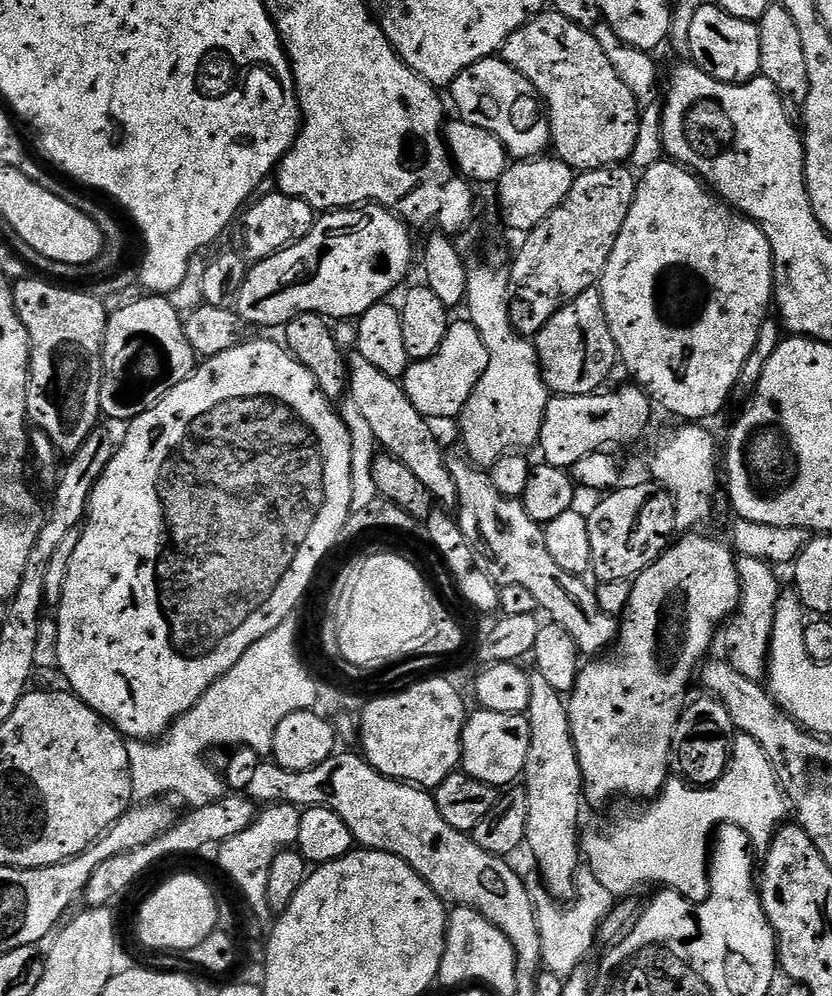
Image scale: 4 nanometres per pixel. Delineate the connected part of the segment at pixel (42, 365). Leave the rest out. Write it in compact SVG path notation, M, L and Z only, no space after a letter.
M44 280L15 281L12 301L30 337L28 418L52 439L60 454L71 454L86 442L102 420L100 391L104 377L104 335L110 315L105 301L88 292L59 288Z

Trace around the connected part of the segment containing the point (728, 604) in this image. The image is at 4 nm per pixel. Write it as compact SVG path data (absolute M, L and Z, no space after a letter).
M684 534L679 537L670 547L667 548L657 560L640 573L632 581L632 593L630 602L626 606L623 616L618 620L618 639L614 645L614 651L611 653L612 660L608 658L596 658L591 662L585 663L580 670L580 676L576 680L576 685L572 688L570 699L567 701L568 717L570 718L570 730L574 738L574 746L578 754L578 762L582 770L584 779L584 794L587 803L604 804L607 800L612 800L615 796L641 796L644 802L651 801L659 797L663 792L665 784L670 779L668 773L668 763L671 765L674 760L672 751L672 739L674 730L680 721L680 715L684 712L686 705L689 703L688 687L691 686L692 680L697 679L698 669L705 663L708 651L712 648L712 639L717 639L716 627L723 625L740 607L740 576L737 568L737 557L733 549L727 543L715 540L712 536L692 536L696 534Z

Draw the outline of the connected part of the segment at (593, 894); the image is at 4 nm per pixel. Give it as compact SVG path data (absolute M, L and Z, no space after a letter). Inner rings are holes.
M582 866L576 874L576 894L572 901L554 899L539 879L529 879L527 886L538 918L543 956L541 963L547 971L563 980L568 979L576 968L585 963L584 958L591 950L594 940L597 940L601 925L615 908L616 897L586 866Z

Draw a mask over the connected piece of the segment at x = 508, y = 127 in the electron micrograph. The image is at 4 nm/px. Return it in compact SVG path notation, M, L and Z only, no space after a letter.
M502 58L479 60L474 66L462 70L450 85L452 100L456 103L459 119L478 126L502 142L512 158L536 158L549 151L552 131L544 102L526 77L514 70Z

